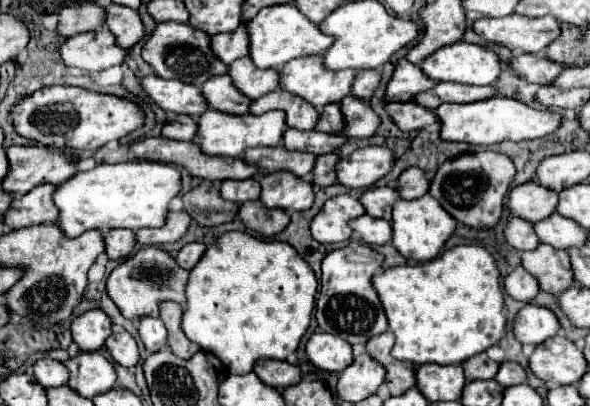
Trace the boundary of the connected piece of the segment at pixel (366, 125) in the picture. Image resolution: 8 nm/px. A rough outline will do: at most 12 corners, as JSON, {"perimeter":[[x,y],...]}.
{"perimeter":[[341,99],[343,137],[365,139],[379,127],[367,101]]}

